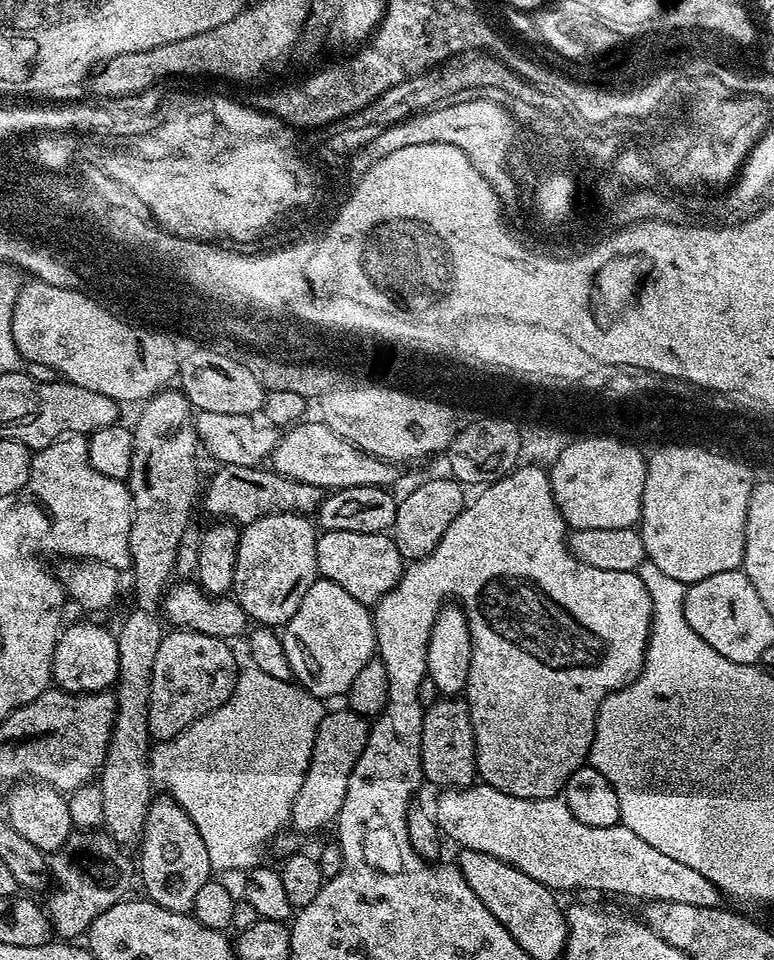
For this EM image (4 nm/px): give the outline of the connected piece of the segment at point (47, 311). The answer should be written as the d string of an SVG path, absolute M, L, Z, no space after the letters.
M33 285L20 298L15 333L17 343L27 353L27 362L42 362L42 366L53 368L67 383L94 390L94 394L106 394L106 398L114 398L118 402L149 400L156 393L165 391L171 385L168 383L171 380L173 383L178 376L173 369L172 344L168 340L146 332L132 332L112 320L111 316L105 316L100 308L84 300L84 297L57 292L44 285Z

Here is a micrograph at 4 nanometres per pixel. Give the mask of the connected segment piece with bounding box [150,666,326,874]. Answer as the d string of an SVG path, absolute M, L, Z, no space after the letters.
M248 666L245 672L243 669L237 675L236 685L230 694L230 698L225 704L218 706L218 710L206 714L198 722L194 722L189 728L182 730L182 734L178 734L174 739L157 743L151 749L153 785L160 787L161 784L164 787L161 789L167 795L172 796L174 802L178 802L178 806L182 806L182 810L186 810L186 814L190 816L194 826L198 826L198 834L202 834L202 842L206 842L206 854L210 854L210 862L217 873L236 871L240 872L239 874L244 874L251 869L261 867L263 860L260 859L264 856L264 847L279 834L280 827L284 823L287 825L291 821L292 807L295 799L298 798L303 779L306 778L307 768L310 766L315 735L318 734L319 723L322 722L326 713L326 708L323 708L320 704L323 704L321 697L311 696L309 692L305 692L303 688L295 683L270 678L270 674L266 674L262 669Z

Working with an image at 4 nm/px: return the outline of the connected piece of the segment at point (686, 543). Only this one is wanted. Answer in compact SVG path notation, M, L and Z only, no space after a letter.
M665 443L653 456L647 457L646 486L642 490L642 510L638 531L644 543L644 555L662 574L678 578L678 582L690 585L710 574L735 572L744 562L746 542L746 510L750 506L750 494L754 478L738 464L709 456L706 452L691 448L673 448Z

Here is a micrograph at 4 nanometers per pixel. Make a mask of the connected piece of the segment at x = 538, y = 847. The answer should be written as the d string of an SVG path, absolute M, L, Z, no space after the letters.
M473 782L467 788L445 788L439 794L441 796L436 800L434 819L447 839L449 836L460 848L490 854L522 870L522 874L530 874L534 882L542 882L542 886L557 894L572 892L575 888L589 888L592 892L614 892L618 896L630 896L634 900L640 900L639 902L661 900L682 902L685 906L721 907L722 893L718 886L714 886L714 882L710 882L710 878L705 878L691 866L654 850L654 846L638 838L638 834L634 834L634 830L630 830L625 824L599 828L586 826L586 822L578 822L578 818L570 814L563 799L514 798L483 782Z

